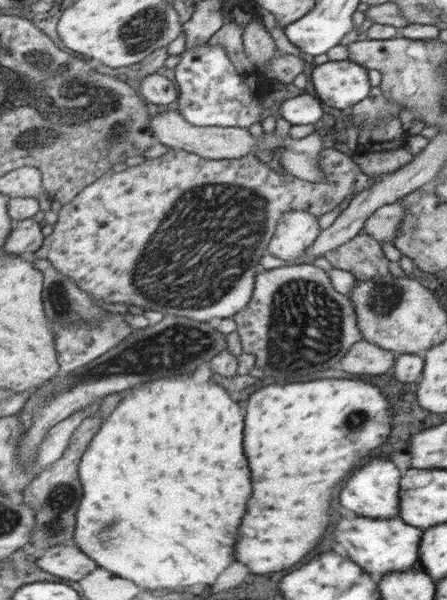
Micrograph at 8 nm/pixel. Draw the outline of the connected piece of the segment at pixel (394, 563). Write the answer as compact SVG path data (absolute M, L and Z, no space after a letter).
M368 516L345 518L339 522L337 528L337 540L345 546L348 557L365 568L376 581L390 572L405 572L410 570L413 564L418 564L421 536L422 530L398 517L387 520Z

